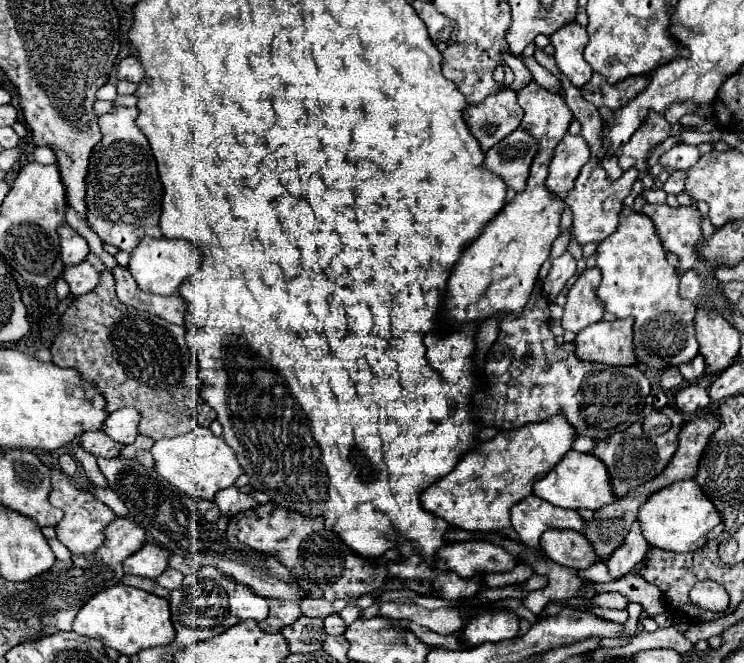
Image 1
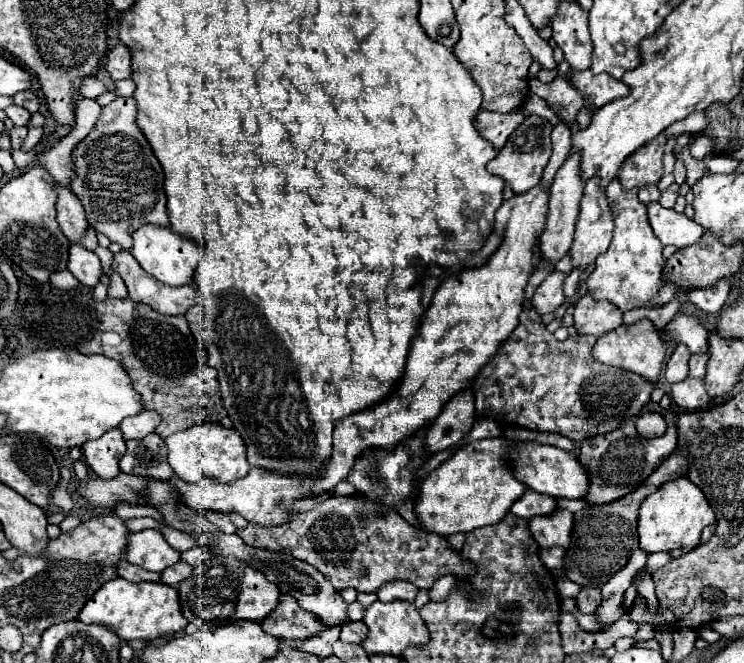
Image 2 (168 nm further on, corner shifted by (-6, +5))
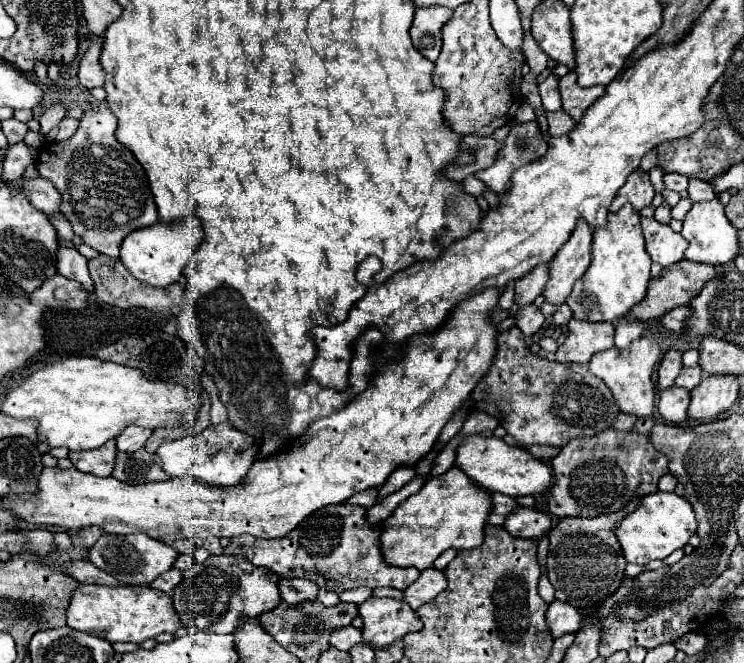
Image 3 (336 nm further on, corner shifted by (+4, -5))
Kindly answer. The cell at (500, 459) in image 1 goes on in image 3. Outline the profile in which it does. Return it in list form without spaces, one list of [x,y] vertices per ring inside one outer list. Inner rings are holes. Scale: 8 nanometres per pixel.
[[[450,468],[446,474],[438,476],[438,478],[430,478],[420,492],[416,492],[414,496],[406,498],[392,514],[390,518],[384,520],[382,524],[382,532],[380,532],[380,550],[384,560],[390,566],[398,566],[398,568],[418,568],[418,570],[426,570],[434,564],[434,560],[448,548],[454,550],[472,550],[478,548],[484,540],[484,526],[486,526],[486,518],[492,510],[492,498],[488,494],[488,490],[480,488],[478,484],[474,484],[460,468]]]

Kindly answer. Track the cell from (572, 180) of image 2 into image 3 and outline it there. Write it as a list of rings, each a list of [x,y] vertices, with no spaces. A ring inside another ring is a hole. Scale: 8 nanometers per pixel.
[[[540,264],[528,276],[524,276],[522,280],[518,280],[514,284],[514,292],[516,292],[514,302],[518,306],[532,304],[540,296],[540,292],[542,292],[546,282],[548,282],[548,264]]]

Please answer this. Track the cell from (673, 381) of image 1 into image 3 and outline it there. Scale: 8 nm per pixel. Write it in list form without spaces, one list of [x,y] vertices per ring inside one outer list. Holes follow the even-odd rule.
[[[668,350],[658,368],[658,388],[660,390],[670,388],[680,370],[682,370],[682,354],[678,350]]]

